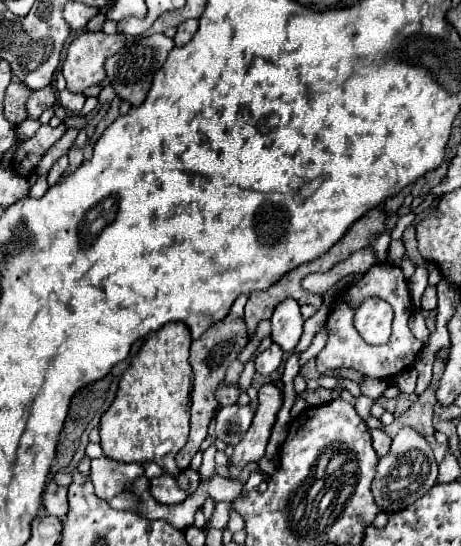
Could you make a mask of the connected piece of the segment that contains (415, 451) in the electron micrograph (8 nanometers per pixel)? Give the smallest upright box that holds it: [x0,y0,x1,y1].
[371,428,437,514]

